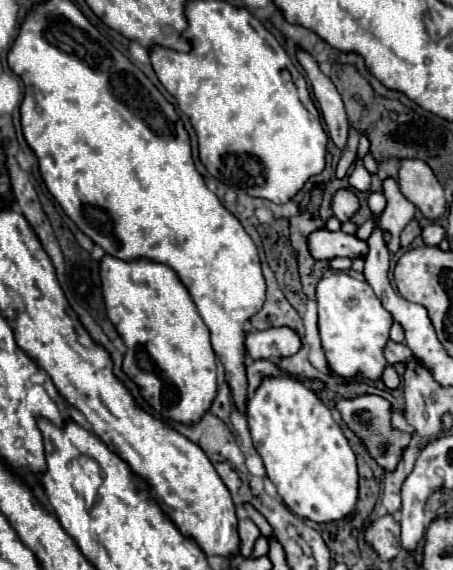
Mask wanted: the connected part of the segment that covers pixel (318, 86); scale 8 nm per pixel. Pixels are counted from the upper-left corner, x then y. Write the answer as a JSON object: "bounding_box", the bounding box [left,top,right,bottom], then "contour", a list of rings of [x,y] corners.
{"bounding_box":[296,48,348,150],"contour":[[[302,48],[296,50],[296,58],[302,64],[302,68],[306,70],[306,76],[312,84],[314,96],[320,104],[324,122],[328,126],[328,134],[334,140],[334,144],[344,150],[346,142],[348,142],[348,118],[346,118],[346,110],[344,110],[344,102],[336,90],[336,86],[332,84],[332,80],[320,72],[318,62]]]}

